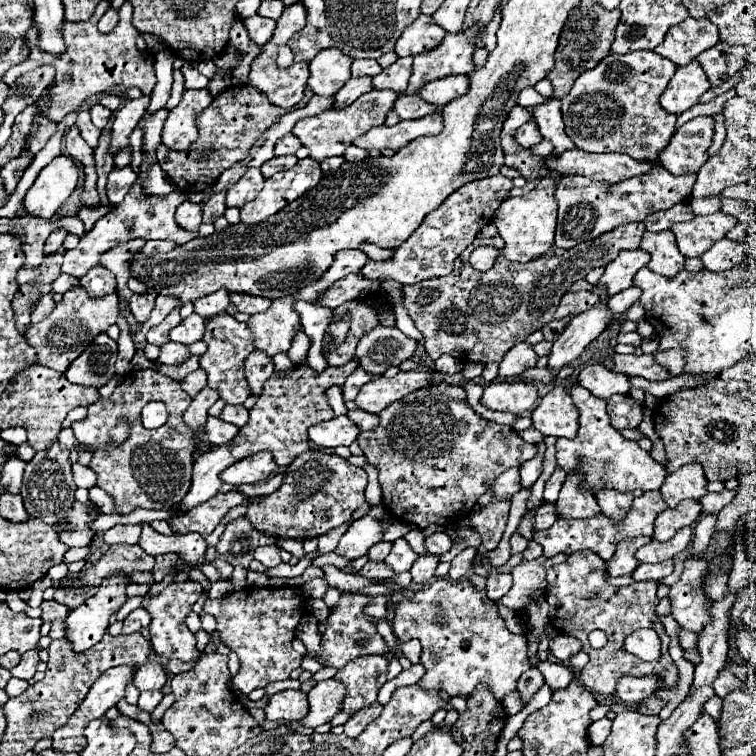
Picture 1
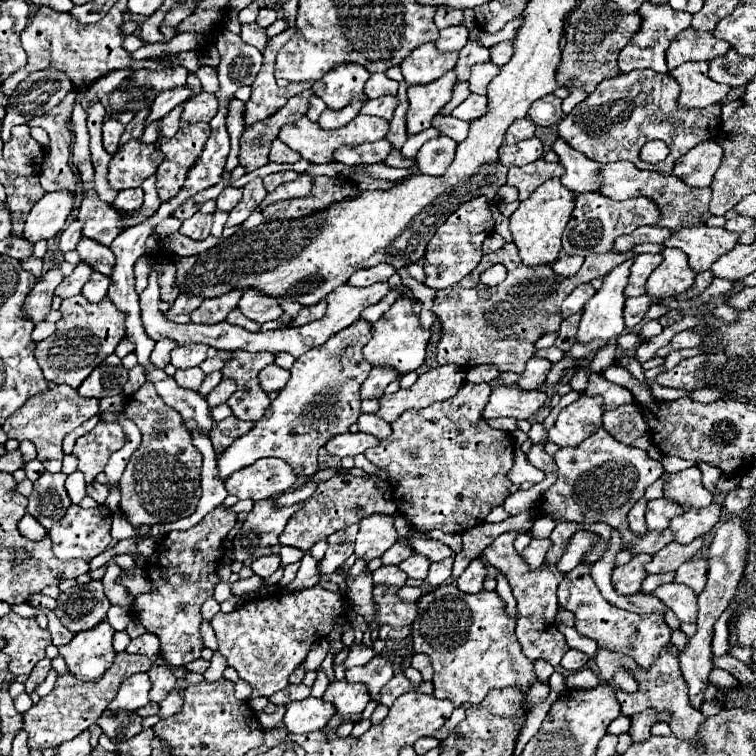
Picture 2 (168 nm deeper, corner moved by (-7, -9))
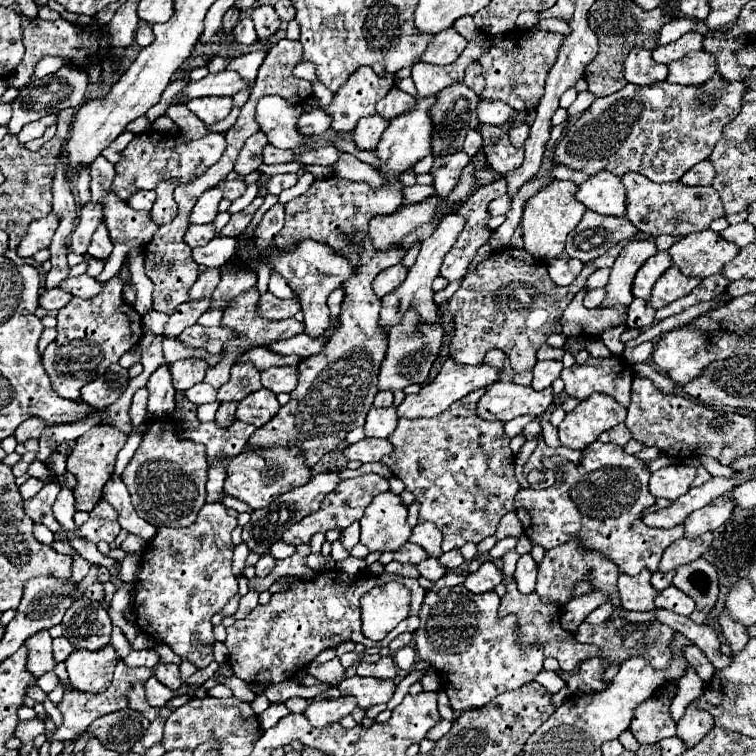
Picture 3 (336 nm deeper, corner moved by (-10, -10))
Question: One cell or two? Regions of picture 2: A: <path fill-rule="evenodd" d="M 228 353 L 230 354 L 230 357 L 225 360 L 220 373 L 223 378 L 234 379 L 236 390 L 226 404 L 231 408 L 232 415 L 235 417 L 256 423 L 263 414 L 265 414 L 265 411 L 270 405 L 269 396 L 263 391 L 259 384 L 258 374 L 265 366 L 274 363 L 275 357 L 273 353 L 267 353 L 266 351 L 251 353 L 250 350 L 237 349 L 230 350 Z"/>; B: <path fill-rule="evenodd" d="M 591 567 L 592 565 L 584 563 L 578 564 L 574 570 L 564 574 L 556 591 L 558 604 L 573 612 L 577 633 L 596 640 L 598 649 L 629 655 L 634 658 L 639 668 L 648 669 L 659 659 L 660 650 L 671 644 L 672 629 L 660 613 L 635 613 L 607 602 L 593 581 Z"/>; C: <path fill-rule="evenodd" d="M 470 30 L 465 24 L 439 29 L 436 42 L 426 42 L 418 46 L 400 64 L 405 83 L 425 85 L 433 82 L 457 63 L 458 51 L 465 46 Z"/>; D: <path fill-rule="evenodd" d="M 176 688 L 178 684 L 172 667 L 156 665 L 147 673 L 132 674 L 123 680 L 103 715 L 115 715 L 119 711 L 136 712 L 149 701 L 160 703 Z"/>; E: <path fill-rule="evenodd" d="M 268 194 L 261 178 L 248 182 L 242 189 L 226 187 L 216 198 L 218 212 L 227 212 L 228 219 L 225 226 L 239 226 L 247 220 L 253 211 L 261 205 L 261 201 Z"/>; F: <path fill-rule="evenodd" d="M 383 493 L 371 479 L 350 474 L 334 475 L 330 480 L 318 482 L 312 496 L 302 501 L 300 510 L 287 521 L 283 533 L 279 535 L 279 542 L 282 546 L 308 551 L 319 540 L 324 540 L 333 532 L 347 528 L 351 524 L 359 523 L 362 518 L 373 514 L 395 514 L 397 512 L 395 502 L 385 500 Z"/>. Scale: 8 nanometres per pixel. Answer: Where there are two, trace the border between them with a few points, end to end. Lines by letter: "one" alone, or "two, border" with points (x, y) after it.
A: one
B: one
C: two, border (436, 42), (435, 45), (441, 51), (457, 51)
D: two, border (147, 673), (150, 680), (147, 694), (150, 700)
E: two, border (242, 189), (240, 199), (227, 212)
F: one

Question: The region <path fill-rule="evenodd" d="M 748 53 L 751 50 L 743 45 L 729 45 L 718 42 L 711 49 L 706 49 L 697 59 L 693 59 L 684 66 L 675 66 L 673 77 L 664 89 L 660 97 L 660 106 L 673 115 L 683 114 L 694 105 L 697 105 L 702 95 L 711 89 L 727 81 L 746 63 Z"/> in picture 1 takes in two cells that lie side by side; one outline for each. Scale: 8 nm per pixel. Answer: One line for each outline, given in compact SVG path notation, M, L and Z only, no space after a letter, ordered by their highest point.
M718 42L711 49L706 49L698 55L697 60L712 86L716 87L730 79L746 63L748 53L751 53L751 50L743 45Z
M693 59L688 65L675 66L673 77L660 97L660 106L673 115L683 114L712 87L700 62Z

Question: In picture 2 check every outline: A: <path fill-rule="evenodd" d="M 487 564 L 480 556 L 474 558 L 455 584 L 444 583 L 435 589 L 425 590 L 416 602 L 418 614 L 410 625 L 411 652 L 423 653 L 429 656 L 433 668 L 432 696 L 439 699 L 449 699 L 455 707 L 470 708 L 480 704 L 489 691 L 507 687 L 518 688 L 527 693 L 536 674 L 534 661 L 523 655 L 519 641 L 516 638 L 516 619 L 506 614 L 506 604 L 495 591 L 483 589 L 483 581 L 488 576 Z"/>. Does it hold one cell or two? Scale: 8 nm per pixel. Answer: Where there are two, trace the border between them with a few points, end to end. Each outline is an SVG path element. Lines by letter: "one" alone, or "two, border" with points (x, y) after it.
A: two, border (456, 583), (462, 591), (466, 592), (476, 592), (482, 589)

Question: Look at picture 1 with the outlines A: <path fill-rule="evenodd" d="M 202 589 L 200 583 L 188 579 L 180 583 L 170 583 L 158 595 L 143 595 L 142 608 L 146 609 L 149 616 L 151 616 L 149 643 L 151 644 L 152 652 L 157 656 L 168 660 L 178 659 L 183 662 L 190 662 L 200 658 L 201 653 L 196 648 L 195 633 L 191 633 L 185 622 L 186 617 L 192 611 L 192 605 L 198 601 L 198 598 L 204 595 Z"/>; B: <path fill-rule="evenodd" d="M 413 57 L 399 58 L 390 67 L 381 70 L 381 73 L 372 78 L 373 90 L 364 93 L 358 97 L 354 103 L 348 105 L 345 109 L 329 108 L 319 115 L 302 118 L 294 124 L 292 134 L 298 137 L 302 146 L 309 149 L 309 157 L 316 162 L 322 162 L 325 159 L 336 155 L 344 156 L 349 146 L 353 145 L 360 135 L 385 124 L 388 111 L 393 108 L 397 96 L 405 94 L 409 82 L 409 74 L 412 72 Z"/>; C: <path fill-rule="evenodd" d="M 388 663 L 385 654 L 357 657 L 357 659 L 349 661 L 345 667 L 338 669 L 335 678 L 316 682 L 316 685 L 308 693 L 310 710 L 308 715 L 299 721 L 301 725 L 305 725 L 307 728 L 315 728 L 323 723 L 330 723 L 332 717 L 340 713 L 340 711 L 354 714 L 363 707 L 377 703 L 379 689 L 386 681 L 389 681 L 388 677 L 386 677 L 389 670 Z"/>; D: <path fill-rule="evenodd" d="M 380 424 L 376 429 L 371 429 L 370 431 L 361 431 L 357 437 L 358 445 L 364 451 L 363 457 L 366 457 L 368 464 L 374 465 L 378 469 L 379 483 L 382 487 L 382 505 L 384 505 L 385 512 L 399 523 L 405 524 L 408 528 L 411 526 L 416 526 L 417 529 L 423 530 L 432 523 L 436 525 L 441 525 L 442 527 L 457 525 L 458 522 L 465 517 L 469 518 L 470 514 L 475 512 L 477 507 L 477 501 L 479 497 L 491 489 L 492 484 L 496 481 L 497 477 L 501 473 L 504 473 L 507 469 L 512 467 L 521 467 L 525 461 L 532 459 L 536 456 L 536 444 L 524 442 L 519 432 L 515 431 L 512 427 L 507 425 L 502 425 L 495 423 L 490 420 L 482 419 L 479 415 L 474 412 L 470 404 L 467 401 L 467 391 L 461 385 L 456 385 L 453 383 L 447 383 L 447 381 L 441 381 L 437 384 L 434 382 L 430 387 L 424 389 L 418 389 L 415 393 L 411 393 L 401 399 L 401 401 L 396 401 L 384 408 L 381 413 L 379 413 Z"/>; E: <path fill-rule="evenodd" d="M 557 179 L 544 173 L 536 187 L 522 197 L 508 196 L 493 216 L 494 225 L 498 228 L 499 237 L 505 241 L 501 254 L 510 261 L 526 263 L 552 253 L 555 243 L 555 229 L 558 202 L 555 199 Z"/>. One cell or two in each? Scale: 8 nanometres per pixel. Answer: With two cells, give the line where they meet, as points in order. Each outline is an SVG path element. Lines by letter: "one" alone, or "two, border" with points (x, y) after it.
A: one
B: two, border (373, 89), (388, 89), (397, 95)
C: two, border (334, 678), (337, 678), (346, 689), (341, 705), (342, 710)
D: one
E: one

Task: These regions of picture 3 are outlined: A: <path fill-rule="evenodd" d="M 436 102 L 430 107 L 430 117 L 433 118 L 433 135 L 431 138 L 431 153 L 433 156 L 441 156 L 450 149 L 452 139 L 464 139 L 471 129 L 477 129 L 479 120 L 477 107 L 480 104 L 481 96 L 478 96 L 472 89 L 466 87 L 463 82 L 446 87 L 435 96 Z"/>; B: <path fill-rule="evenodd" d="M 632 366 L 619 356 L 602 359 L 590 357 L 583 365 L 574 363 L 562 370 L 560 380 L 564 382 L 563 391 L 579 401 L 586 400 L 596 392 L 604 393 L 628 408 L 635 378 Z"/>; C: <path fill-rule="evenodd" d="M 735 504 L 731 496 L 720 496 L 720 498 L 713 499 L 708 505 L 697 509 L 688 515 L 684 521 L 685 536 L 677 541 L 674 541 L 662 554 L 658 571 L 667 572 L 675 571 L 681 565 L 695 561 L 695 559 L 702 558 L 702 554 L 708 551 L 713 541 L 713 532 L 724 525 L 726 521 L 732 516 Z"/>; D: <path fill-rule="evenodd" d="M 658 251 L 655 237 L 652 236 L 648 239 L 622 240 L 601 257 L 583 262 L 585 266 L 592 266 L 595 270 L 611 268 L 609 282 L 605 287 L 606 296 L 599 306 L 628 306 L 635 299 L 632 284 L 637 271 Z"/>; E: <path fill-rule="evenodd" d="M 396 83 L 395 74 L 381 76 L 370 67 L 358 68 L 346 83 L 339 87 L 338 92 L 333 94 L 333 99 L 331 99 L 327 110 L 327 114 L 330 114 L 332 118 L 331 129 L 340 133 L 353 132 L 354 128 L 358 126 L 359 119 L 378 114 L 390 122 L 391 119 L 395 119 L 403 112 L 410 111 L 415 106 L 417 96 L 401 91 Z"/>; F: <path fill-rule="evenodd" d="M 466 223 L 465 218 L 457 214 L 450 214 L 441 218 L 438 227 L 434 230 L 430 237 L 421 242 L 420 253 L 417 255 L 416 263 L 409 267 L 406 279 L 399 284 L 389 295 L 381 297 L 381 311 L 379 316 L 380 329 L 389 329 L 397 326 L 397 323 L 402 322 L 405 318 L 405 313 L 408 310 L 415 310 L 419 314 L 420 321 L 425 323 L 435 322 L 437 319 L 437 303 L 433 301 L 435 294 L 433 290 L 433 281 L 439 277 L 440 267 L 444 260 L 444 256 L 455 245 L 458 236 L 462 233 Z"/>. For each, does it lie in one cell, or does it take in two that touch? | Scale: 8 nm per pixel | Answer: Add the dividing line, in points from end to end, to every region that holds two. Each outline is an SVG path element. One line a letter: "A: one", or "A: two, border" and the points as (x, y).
A: one
B: one
C: two, border (712, 532), (706, 532), (694, 539), (685, 537)
D: two, border (629, 240), (622, 247), (613, 265), (610, 267)
E: two, border (395, 86), (375, 104), (377, 113)
F: one

